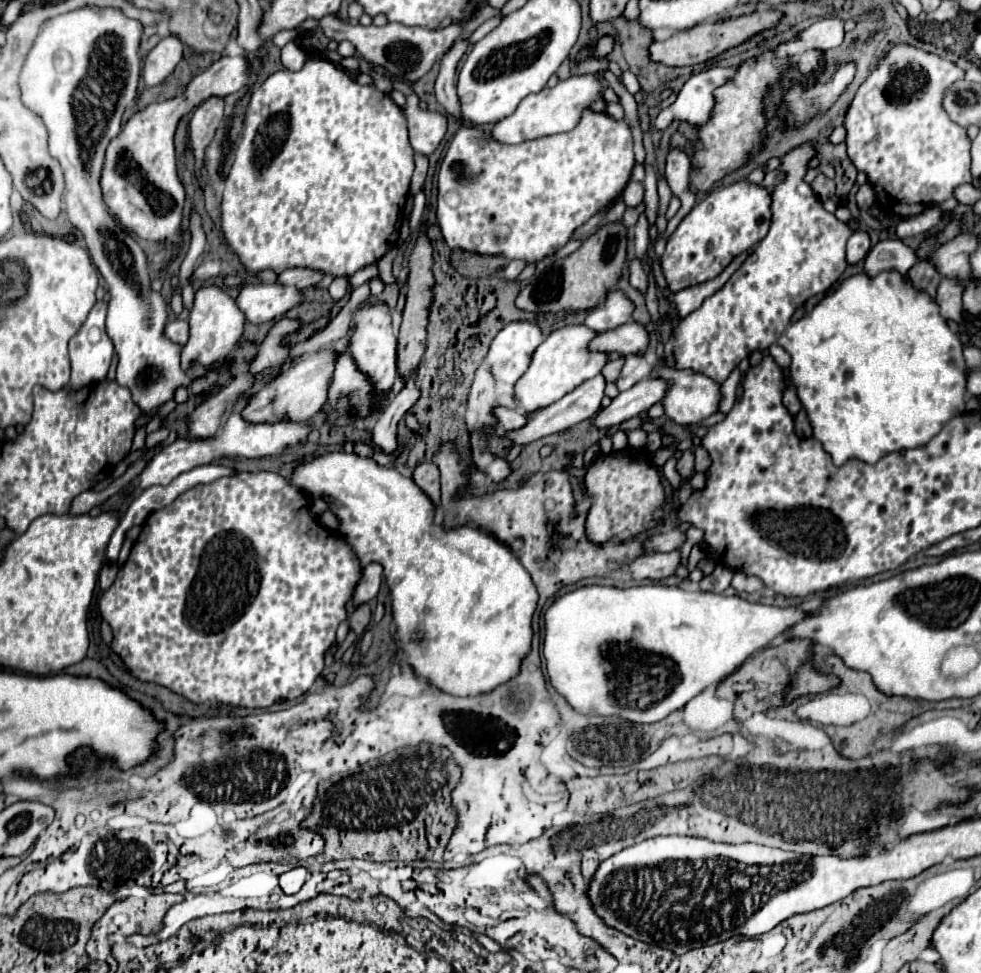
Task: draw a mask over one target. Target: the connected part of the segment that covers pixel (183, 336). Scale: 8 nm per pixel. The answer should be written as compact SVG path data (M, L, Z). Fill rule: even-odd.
M177 319L177 321L173 321L173 323L167 323L165 335L167 335L171 341L175 341L175 343L185 345L187 339L189 339L189 323L183 321L183 319Z

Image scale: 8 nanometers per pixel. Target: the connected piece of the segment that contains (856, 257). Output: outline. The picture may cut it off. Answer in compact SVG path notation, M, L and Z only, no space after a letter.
M855 231L847 241L847 263L855 265L869 253L869 235L865 231Z

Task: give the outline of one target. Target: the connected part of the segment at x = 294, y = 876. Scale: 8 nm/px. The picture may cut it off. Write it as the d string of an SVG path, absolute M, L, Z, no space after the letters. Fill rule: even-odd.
M295 867L295 869L279 875L279 887L283 889L285 895L293 895L303 887L305 877L307 877L307 869L305 867Z

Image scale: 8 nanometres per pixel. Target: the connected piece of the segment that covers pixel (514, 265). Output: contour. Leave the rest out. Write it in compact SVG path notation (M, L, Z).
M507 261L507 265L503 267L503 271L499 271L497 275L505 281L513 281L521 271L525 269L525 263L523 261Z

